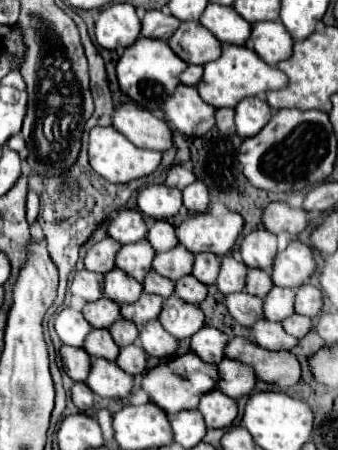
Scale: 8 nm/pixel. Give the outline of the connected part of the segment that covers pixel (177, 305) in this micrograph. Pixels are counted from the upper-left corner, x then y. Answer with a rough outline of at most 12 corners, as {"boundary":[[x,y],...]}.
{"boundary":[[176,295],[162,303],[158,321],[176,339],[204,325],[198,305]]}

